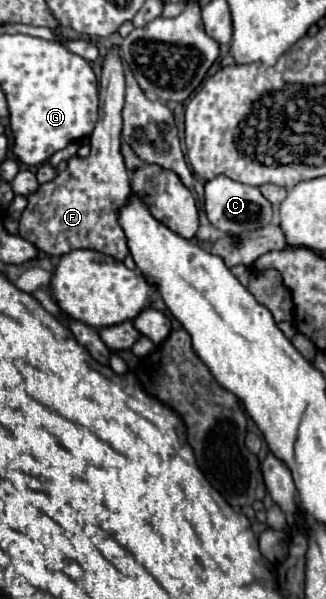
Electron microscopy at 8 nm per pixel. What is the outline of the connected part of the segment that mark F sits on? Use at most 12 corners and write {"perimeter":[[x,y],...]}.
{"perimeter":[[102,64],[88,156],[42,184],[18,236],[48,256],[128,254],[116,208],[120,152],[124,70]]}

